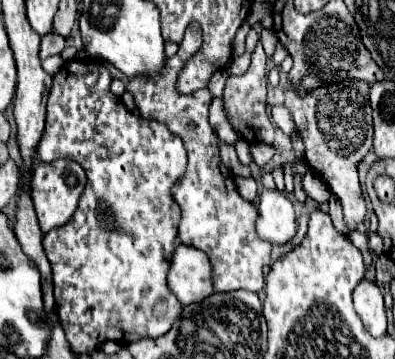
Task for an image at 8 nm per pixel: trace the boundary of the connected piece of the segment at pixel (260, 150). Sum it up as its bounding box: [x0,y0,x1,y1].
[250,143,274,167]

